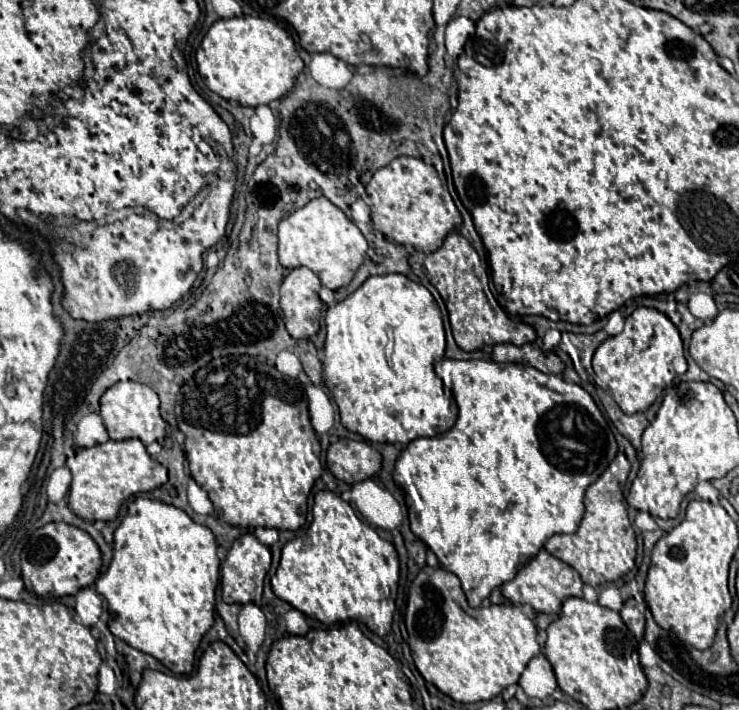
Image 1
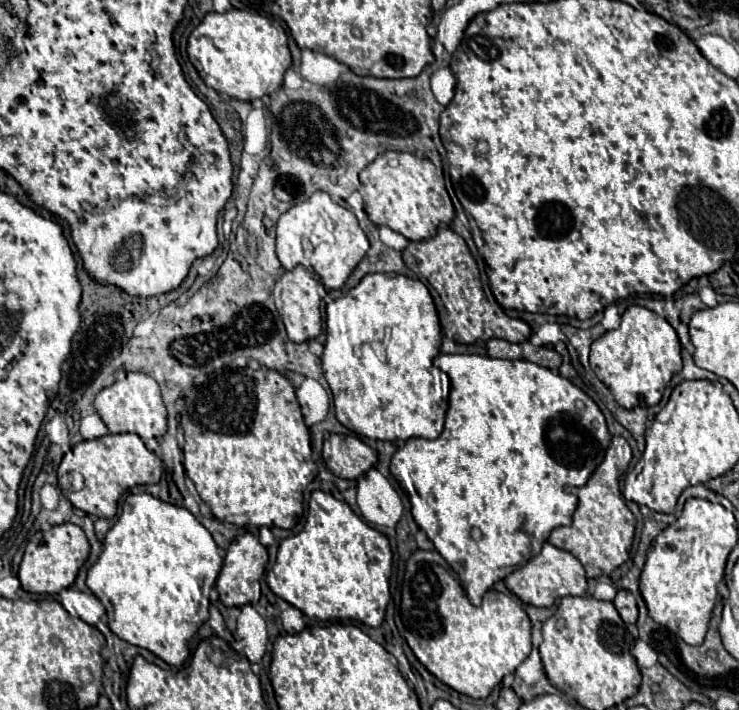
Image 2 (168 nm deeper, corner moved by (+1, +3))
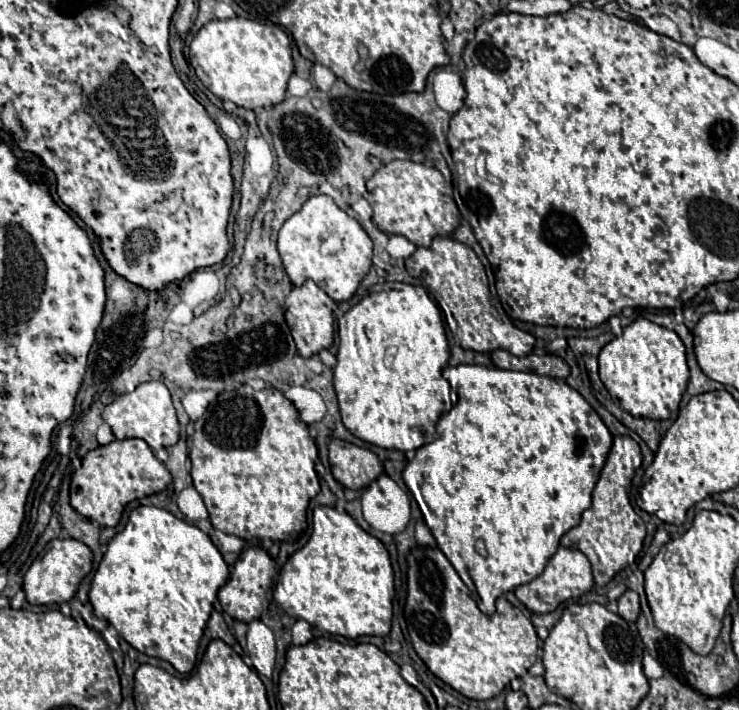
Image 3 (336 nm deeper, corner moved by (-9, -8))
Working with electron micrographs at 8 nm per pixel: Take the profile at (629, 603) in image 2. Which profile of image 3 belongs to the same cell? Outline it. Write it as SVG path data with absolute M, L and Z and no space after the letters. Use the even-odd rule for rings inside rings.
M626 589L618 599L618 615L622 615L626 621L636 621L640 615L640 601L638 593Z

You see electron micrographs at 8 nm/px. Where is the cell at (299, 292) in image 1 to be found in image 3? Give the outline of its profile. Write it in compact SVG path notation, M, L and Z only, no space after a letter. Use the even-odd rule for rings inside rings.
M306 281L302 287L294 287L286 297L286 323L302 357L312 357L322 349L328 349L334 341L334 313L328 303L332 303L330 297L314 281Z

